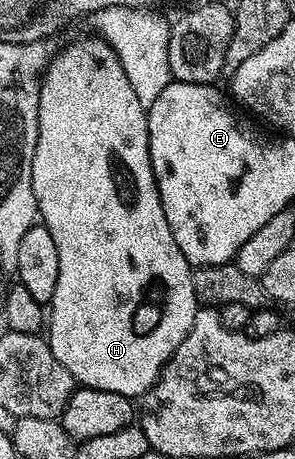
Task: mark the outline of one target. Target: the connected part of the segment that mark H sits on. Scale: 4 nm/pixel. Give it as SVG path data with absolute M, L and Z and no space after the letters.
M97 35L86 37L83 41L74 41L63 53L55 52L51 56L42 78L36 155L32 159L32 191L36 195L38 216L41 224L52 231L56 255L60 255L60 279L56 279L56 295L52 295L48 306L48 340L52 355L56 355L56 359L60 359L64 367L68 367L79 386L116 391L131 399L141 398L156 384L166 360L174 354L176 347L180 347L180 343L184 343L184 335L188 335L192 319L196 319L196 311L200 308L196 291L192 291L190 260L184 255L184 251L180 251L180 247L176 247L176 239L172 239L172 227L168 227L168 219L164 215L164 207L158 194L158 184L150 162L146 110L147 106L136 99L136 91L124 71L122 61L108 42Z

